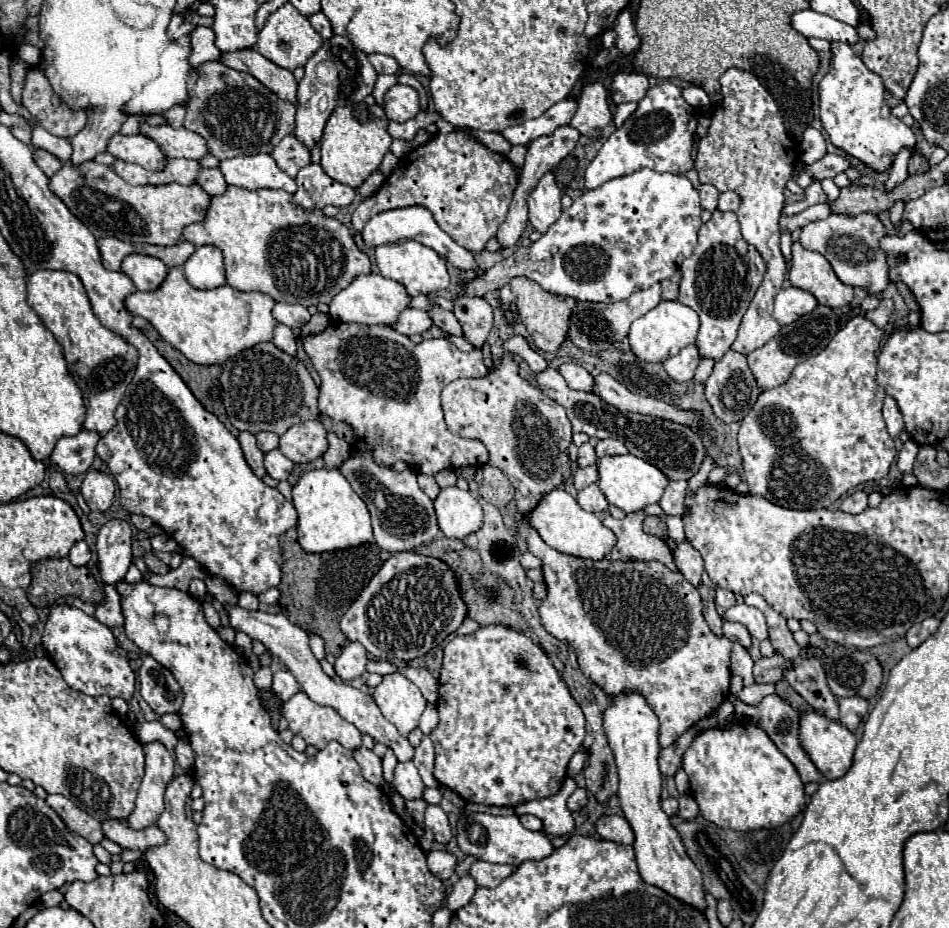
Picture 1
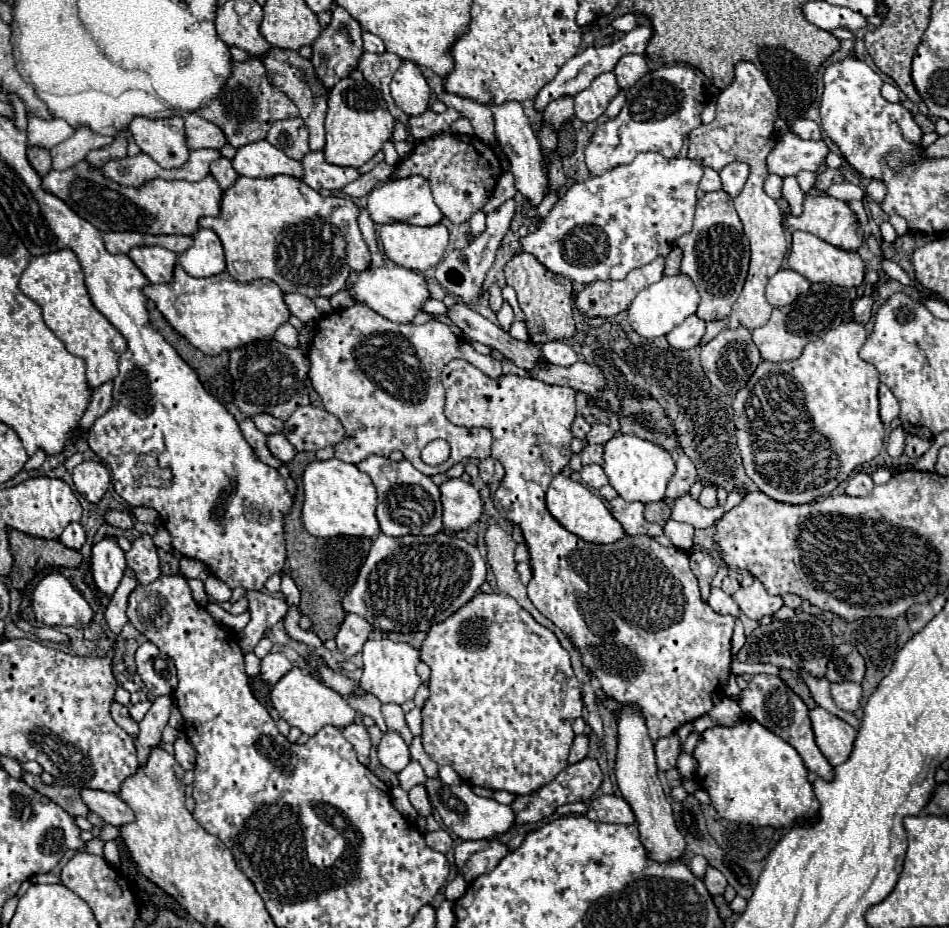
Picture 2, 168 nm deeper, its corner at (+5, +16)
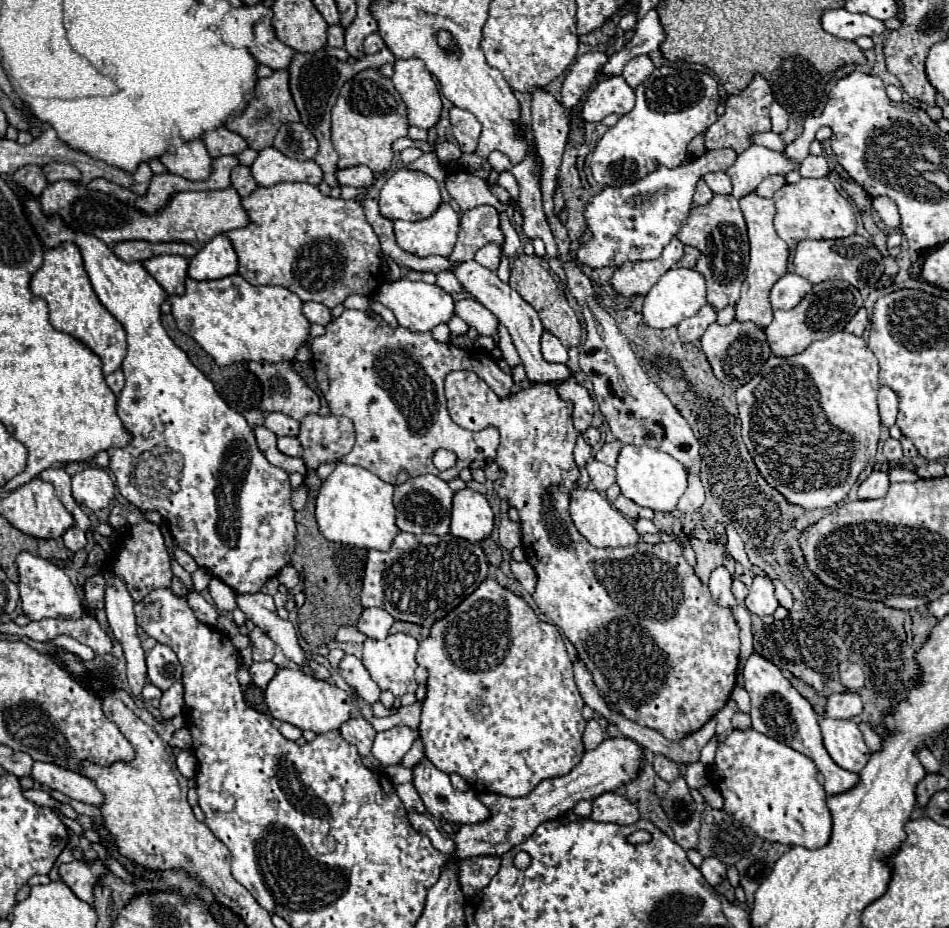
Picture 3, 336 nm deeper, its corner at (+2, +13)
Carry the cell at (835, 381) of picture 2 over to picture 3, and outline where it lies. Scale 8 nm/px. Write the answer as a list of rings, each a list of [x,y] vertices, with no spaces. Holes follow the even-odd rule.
[[[834,333],[828,339],[810,343],[806,351],[792,357],[772,355],[760,373],[736,391],[742,419],[742,441],[762,477],[790,503],[816,509],[832,507],[846,499],[862,469],[876,455],[880,437],[878,417],[878,361],[862,337]]]

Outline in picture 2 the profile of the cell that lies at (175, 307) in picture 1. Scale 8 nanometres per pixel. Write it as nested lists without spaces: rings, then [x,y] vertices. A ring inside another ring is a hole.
[[[175,264],[169,284],[147,284],[143,294],[155,302],[165,320],[203,354],[215,356],[221,350],[233,350],[253,340],[271,340],[275,330],[289,320],[283,292],[271,280],[237,282],[229,272],[209,278],[189,276],[181,264]]]

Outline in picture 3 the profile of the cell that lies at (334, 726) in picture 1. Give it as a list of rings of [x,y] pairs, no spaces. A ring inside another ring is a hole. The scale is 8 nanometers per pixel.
[[[278,669],[264,691],[264,701],[274,719],[286,721],[300,729],[310,729],[314,733],[334,731],[350,719],[348,693],[338,689],[336,685],[308,677],[300,669]]]

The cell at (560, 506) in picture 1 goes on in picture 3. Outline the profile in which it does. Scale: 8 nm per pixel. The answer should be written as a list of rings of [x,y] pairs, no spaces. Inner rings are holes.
[[[576,489],[572,491],[570,501],[570,515],[576,529],[594,545],[594,547],[626,547],[638,543],[638,531],[634,525],[614,507],[608,503],[604,495],[594,489]]]

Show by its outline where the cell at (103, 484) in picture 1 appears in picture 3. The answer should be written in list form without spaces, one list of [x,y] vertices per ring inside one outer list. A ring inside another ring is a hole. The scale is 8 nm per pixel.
[[[88,467],[72,477],[72,497],[90,511],[106,509],[114,497],[114,483],[100,467]]]

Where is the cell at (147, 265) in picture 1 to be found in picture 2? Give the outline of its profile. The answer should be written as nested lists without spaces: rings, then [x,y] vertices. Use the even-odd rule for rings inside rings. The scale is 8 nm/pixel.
[[[135,246],[127,254],[151,284],[171,282],[177,254],[161,246]]]

